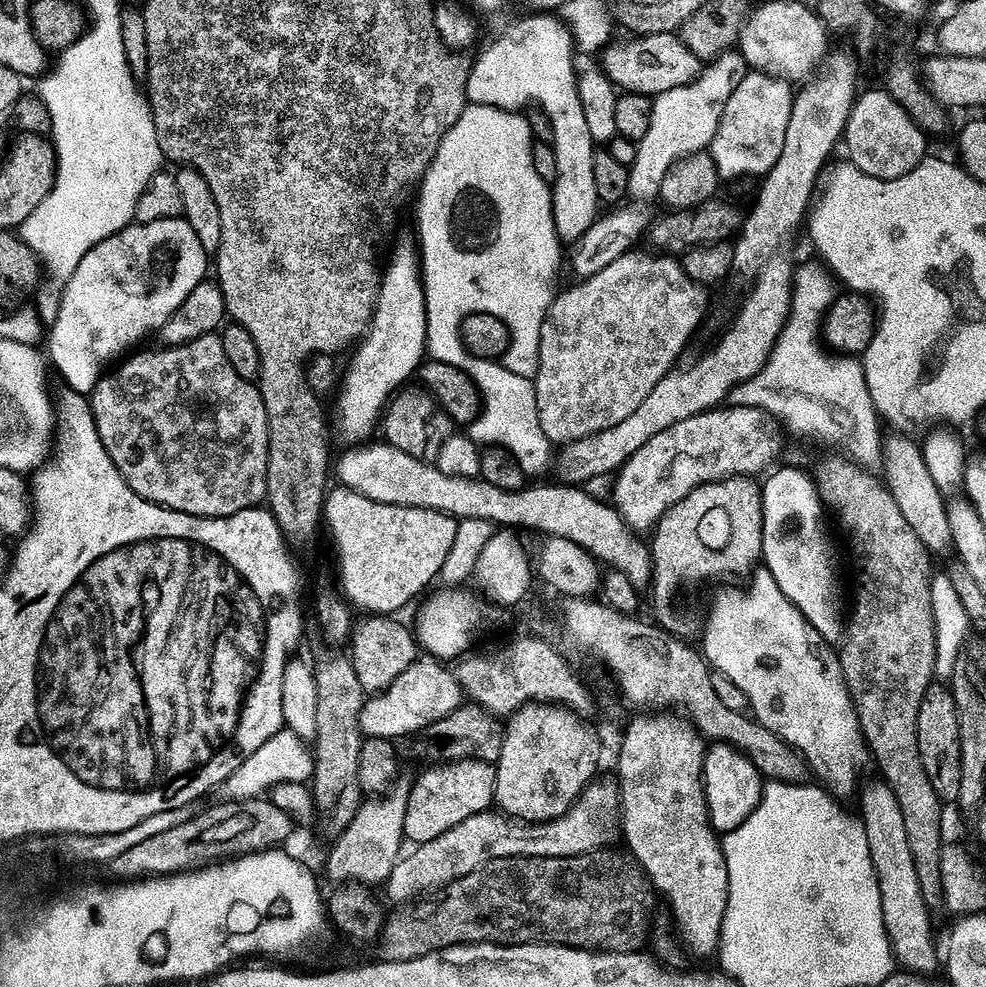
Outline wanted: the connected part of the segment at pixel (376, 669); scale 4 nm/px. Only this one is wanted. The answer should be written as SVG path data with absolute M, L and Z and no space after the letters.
M373 613L368 620L353 625L348 642L348 657L352 661L358 682L365 693L377 694L389 687L418 657L418 642L413 631L387 613Z

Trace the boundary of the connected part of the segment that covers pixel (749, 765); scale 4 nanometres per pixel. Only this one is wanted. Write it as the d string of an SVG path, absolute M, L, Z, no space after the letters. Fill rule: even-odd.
M716 742L704 753L704 793L708 803L708 817L717 833L733 832L758 806L764 795L765 781L750 758L730 744Z

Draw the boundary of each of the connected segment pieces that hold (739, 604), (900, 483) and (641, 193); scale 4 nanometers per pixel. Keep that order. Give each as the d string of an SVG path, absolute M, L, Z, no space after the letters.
M757 567L748 582L748 592L743 592L740 588L724 588L713 598L712 605L708 608L708 621L705 624L703 621L702 624L703 659L715 671L717 668L725 681L742 690L756 721L800 753L808 761L808 767L815 779L833 797L848 796L852 791L855 793L858 788L856 775L864 763L869 763L870 753L864 743L858 714L852 705L840 669L839 655L834 651L833 645L825 641L792 604L790 598L784 596L766 567Z
M904 434L892 435L896 436L885 435L882 440L882 479L894 502L898 502L898 510L902 510L902 516L906 518L906 522L910 522L910 528L918 534L918 538L922 538L929 553L948 552L953 545L950 524L947 521L946 499L930 478L919 445L900 436Z
M731 48L709 61L692 82L653 97L650 127L637 141L637 156L628 171L627 195L631 199L653 199L659 193L661 180L668 175L671 166L682 157L705 151L711 145L726 98L733 93L734 86L749 68L739 49Z

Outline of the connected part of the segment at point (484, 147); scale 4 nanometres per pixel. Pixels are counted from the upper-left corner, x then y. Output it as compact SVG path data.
M469 103L463 114L446 130L446 134L440 139L438 150L430 162L430 166L424 172L424 179L418 185L420 201L416 204L416 228L420 231L420 244L418 240L418 259L420 262L420 280L424 283L424 306L426 308L426 352L433 360L441 360L448 363L452 360L452 352L461 348L464 344L460 340L460 324L466 316L472 312L485 312L494 314L494 318L502 318L506 322L510 342L504 351L502 363L508 370L515 374L527 377L535 377L538 370L538 346L542 334L542 322L548 316L548 307L552 305L554 287L552 278L556 274L556 267L560 264L560 247L562 241L556 235L554 218L552 217L552 193L550 186L542 178L538 178L538 170L534 170L534 158L532 157L531 126L528 124L528 116L519 111L508 112L504 108L495 108L492 104Z

